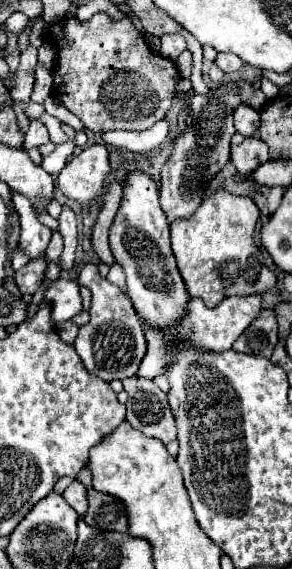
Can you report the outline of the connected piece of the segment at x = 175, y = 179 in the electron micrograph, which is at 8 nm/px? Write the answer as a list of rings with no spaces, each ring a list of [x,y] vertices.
[[[237,83],[241,95],[227,95],[223,91],[215,91],[211,95],[193,95],[193,125],[175,139],[173,153],[167,165],[161,171],[161,209],[165,211],[169,223],[177,217],[191,217],[201,199],[205,197],[205,187],[211,177],[225,167],[229,161],[229,143],[235,133],[233,129],[233,109],[239,103],[265,103],[267,97],[261,91],[253,91],[251,83]]]

